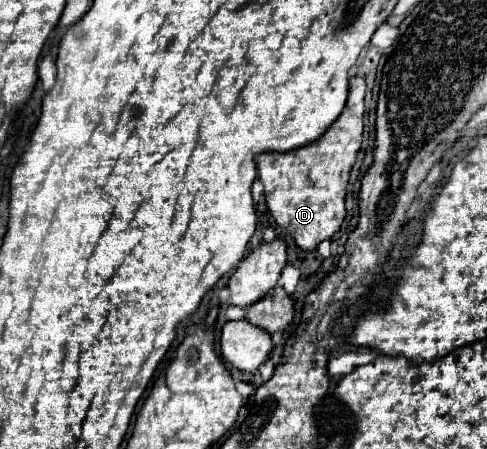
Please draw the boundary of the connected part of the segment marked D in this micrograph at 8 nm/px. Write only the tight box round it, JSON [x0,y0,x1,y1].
[255,78,365,250]

